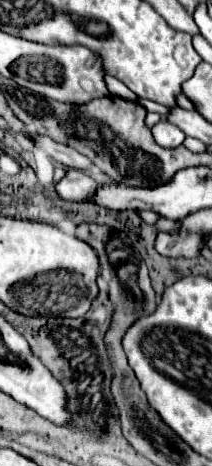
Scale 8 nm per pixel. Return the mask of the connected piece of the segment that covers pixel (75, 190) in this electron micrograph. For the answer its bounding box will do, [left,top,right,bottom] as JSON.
[57,169,99,201]

